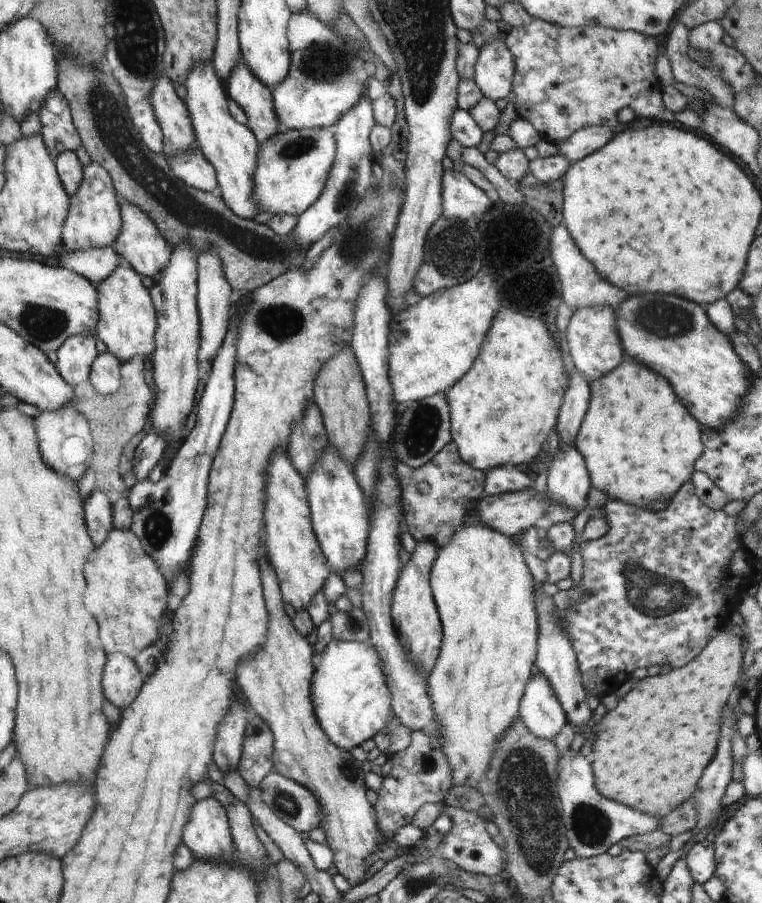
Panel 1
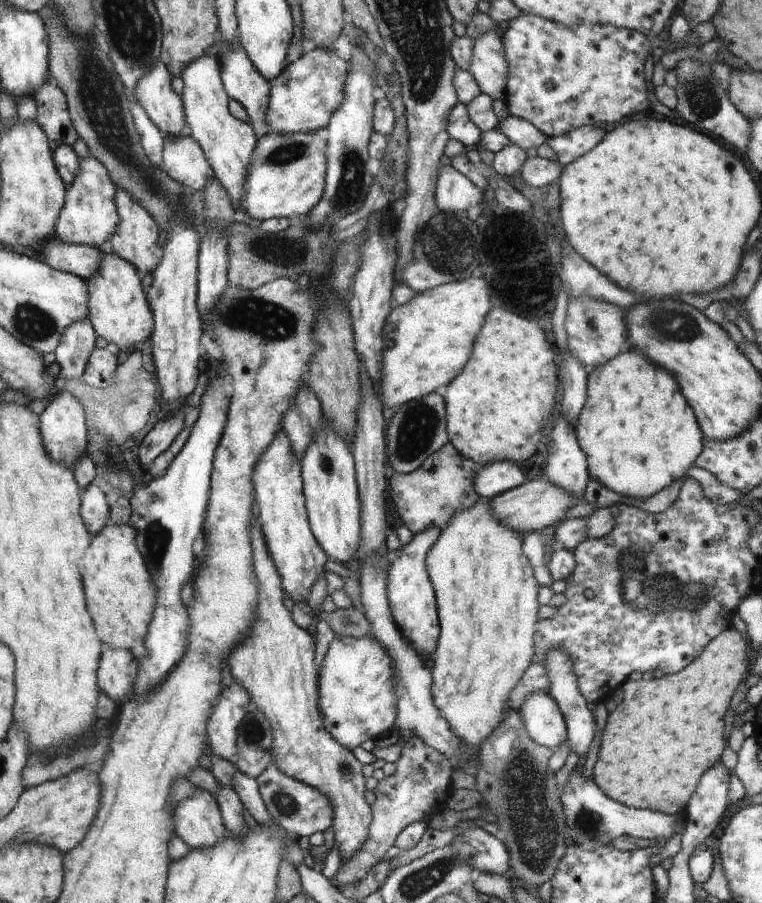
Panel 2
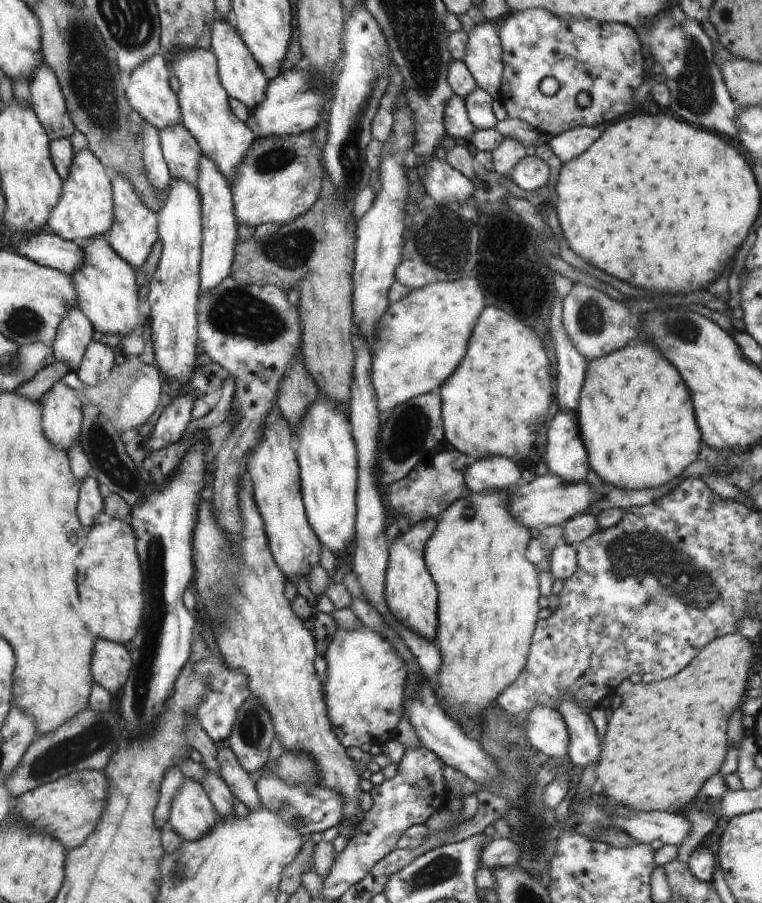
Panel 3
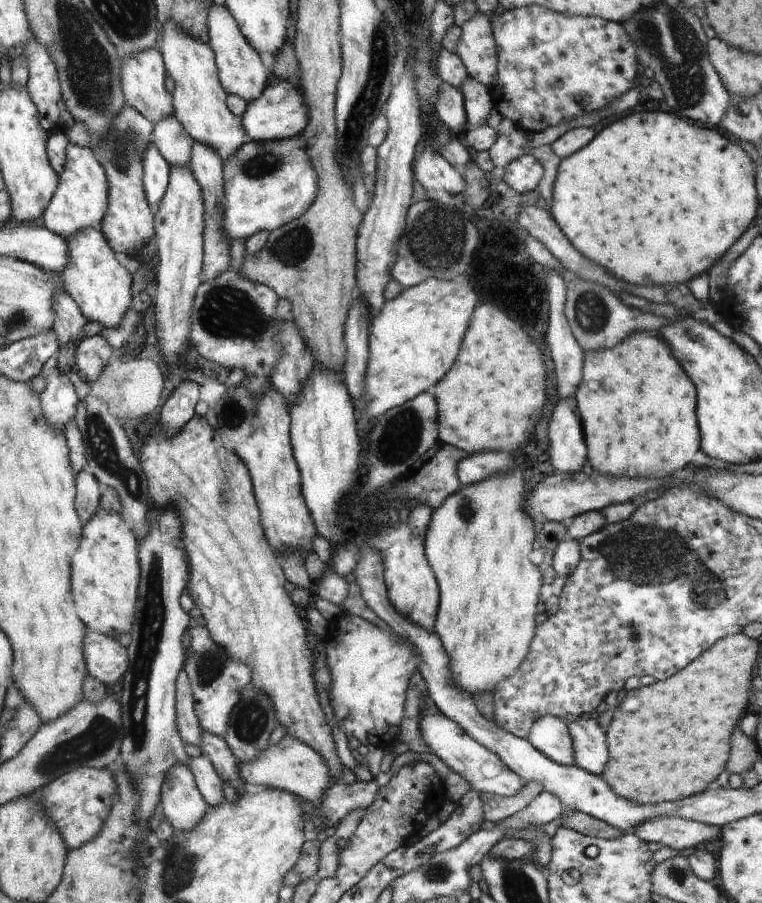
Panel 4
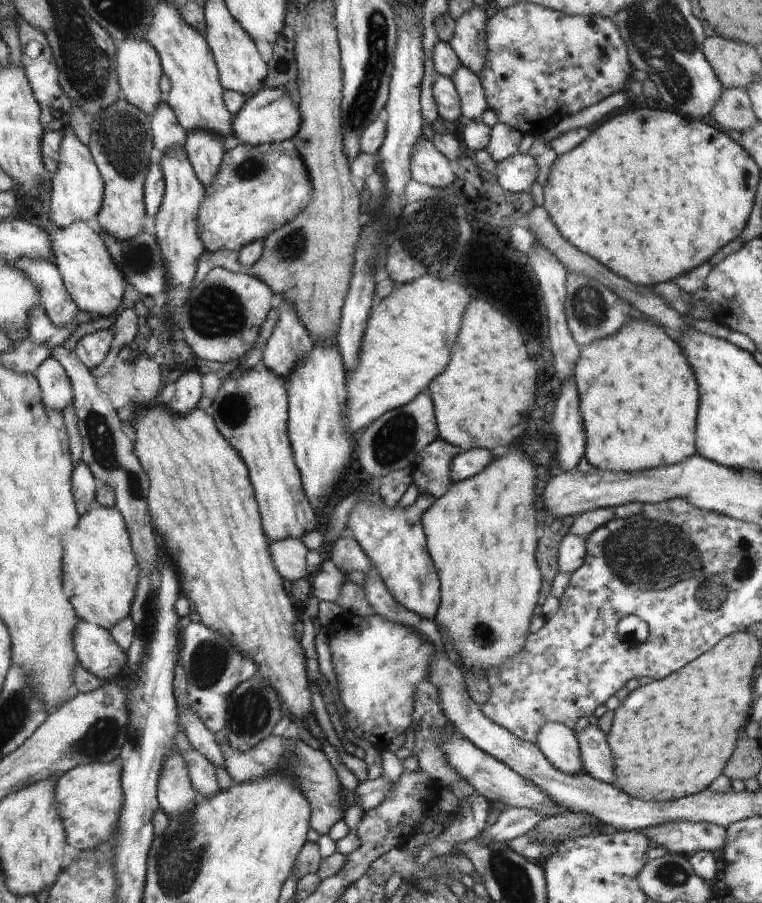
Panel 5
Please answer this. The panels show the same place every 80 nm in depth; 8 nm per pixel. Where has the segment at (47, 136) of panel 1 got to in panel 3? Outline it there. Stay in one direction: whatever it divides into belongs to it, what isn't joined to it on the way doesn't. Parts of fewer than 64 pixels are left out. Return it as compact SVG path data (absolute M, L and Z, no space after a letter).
M43 61L35 73L30 74L31 104L38 122L50 141L70 139L76 126L72 123L65 99L54 70Z

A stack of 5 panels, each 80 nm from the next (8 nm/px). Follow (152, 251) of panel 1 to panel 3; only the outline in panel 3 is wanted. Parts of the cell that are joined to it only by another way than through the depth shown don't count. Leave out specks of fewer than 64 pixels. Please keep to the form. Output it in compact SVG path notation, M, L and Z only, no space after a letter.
M114 174L112 187L115 190L115 223L108 230L106 240L126 263L131 263L138 270L152 252L152 246L159 240L158 216L140 198L135 184L126 175Z

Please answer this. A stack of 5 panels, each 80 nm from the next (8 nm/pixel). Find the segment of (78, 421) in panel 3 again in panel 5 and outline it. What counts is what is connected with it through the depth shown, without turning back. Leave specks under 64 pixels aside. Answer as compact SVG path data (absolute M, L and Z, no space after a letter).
M48 357L39 364L35 372L41 388L42 402L52 410L60 411L73 406L74 393L65 368L54 357Z

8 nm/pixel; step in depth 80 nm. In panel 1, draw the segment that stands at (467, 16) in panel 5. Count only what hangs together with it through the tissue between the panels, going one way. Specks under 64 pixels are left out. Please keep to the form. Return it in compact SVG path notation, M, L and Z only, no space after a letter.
M504 38L492 41L479 50L473 80L484 97L496 102L512 91L515 73L513 56Z

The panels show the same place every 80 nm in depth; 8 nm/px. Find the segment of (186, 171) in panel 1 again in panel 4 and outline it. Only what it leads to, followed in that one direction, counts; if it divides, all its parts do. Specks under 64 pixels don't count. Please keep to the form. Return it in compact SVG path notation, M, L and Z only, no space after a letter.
M174 116L156 124L151 138L169 167L189 167L194 141Z

